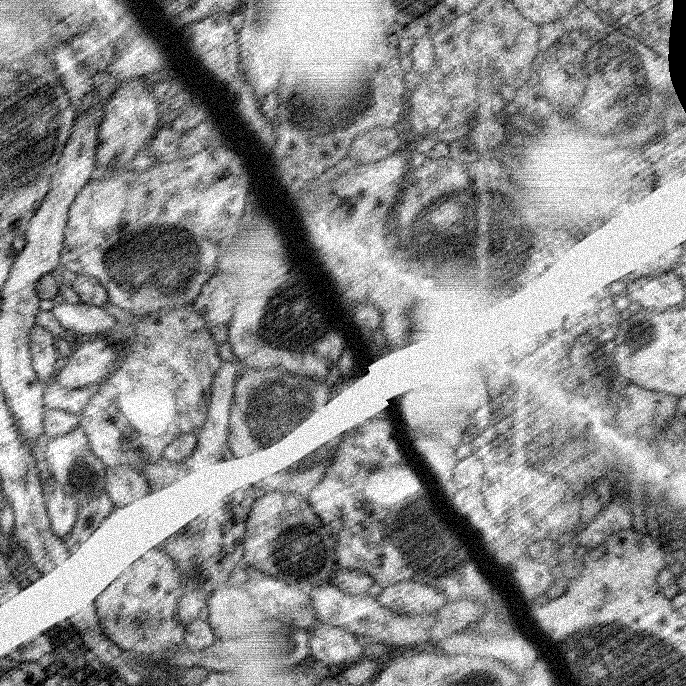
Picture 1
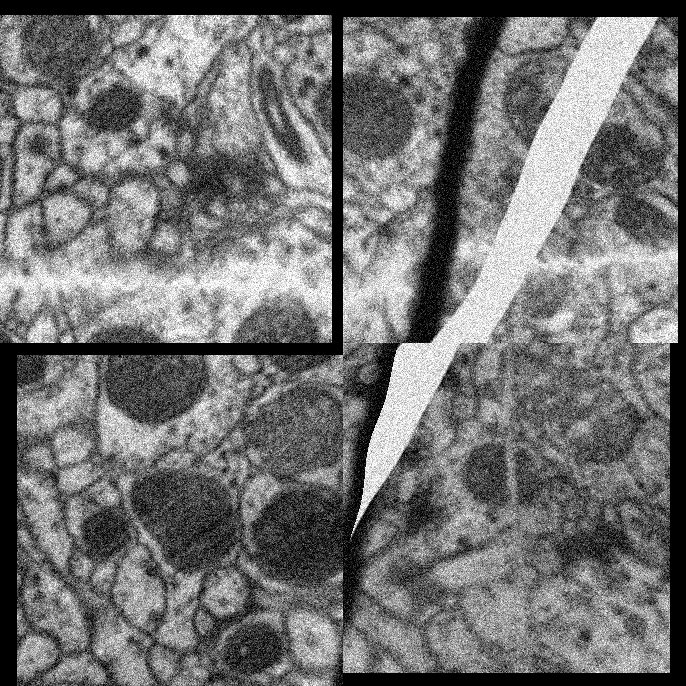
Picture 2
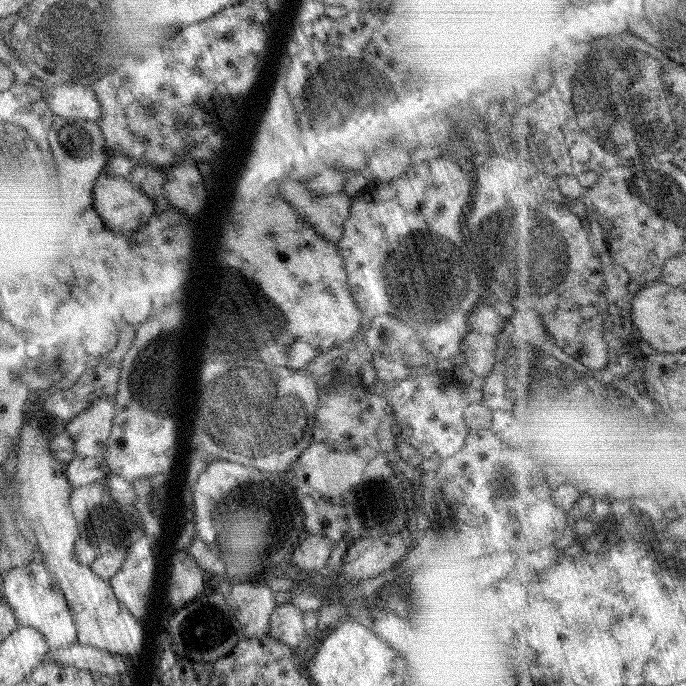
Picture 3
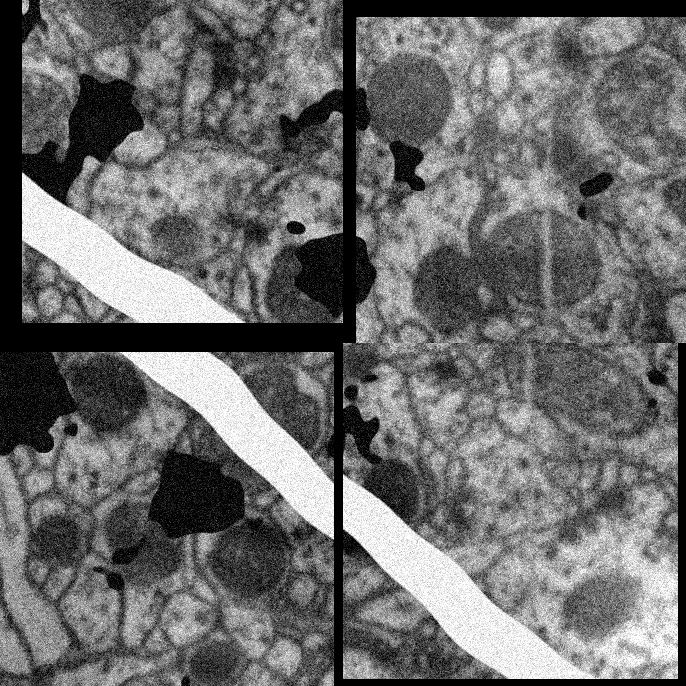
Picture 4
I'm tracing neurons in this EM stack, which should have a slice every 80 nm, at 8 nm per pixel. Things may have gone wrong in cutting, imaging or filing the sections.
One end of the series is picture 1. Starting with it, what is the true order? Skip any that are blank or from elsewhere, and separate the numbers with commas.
1, 4, 3, 2

